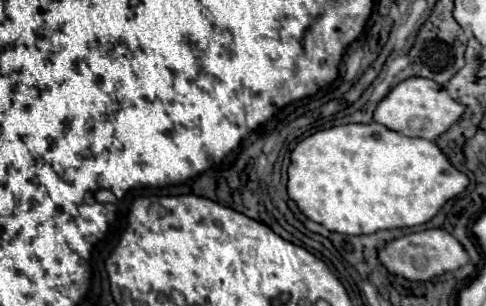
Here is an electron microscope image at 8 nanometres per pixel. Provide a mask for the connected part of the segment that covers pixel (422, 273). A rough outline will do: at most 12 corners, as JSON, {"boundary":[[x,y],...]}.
{"boundary":[[440,227],[380,247],[390,275],[430,281],[470,263]]}

